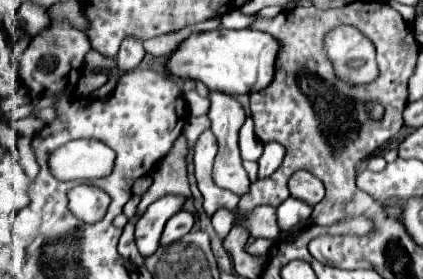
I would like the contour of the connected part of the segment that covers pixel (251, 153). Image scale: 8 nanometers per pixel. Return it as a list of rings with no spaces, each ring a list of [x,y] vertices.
[[[248,116],[240,128],[240,138],[238,138],[240,154],[244,160],[258,160],[262,156],[262,144],[258,142],[254,134],[254,120]]]

